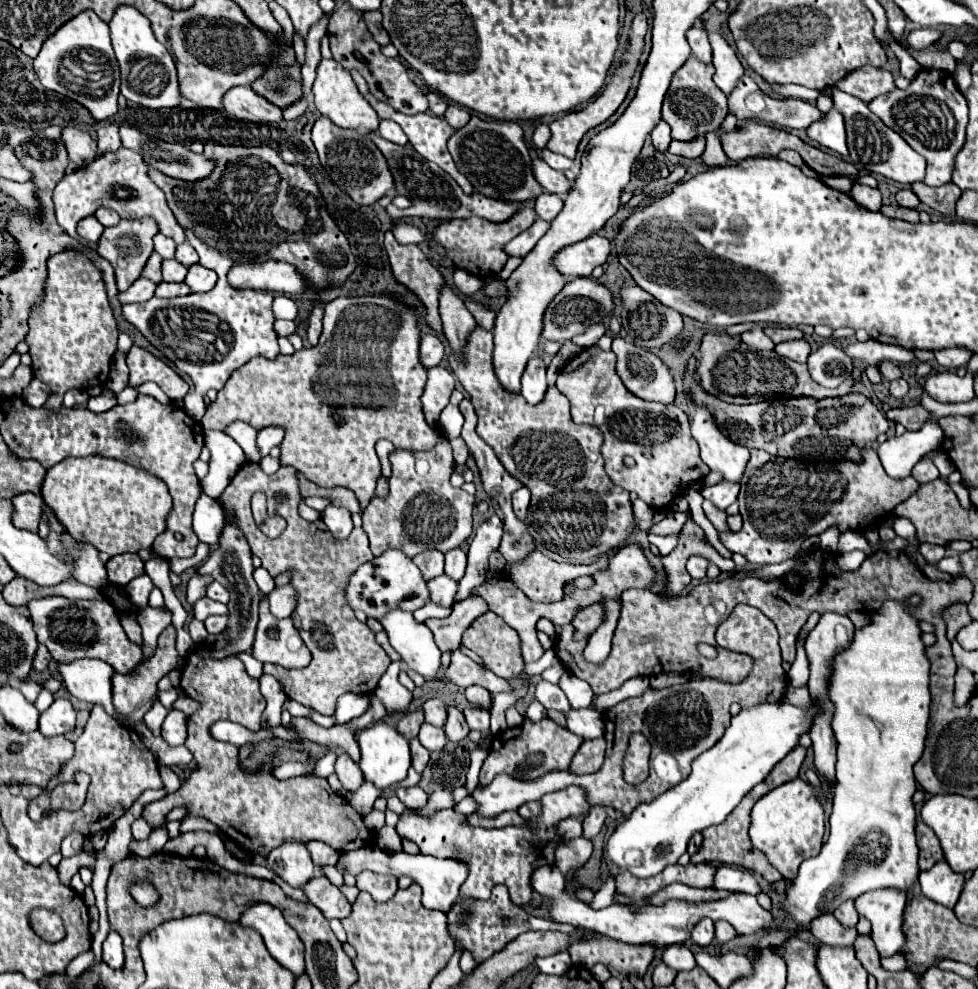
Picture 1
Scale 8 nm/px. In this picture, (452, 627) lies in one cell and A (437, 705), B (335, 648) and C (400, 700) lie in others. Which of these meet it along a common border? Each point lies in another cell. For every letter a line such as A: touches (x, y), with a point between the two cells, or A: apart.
A: apart
B: apart
C: apart

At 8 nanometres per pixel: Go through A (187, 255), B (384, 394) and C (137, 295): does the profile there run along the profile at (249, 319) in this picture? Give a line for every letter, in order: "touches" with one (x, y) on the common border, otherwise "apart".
A: touches (195, 250)
B: touches (245, 363)
C: touches (139, 302)

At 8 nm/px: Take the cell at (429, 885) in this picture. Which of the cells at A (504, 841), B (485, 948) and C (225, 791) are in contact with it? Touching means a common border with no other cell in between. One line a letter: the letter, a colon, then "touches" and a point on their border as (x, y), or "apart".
A: touches (450, 857)
B: touches (453, 904)
C: touches (350, 850)

